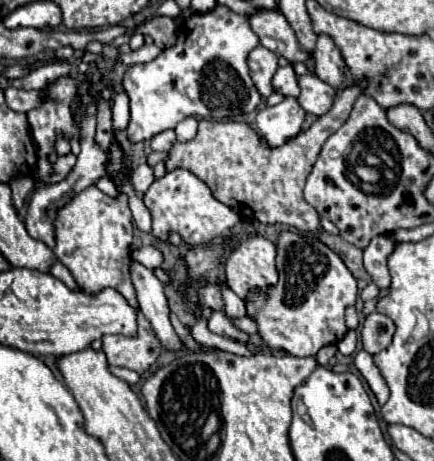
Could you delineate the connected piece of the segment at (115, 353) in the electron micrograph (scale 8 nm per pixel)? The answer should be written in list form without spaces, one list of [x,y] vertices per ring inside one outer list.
[[[141,315],[139,333],[135,337],[125,335],[103,335],[103,351],[109,365],[119,365],[143,375],[157,361],[161,345],[151,329],[151,323]]]

